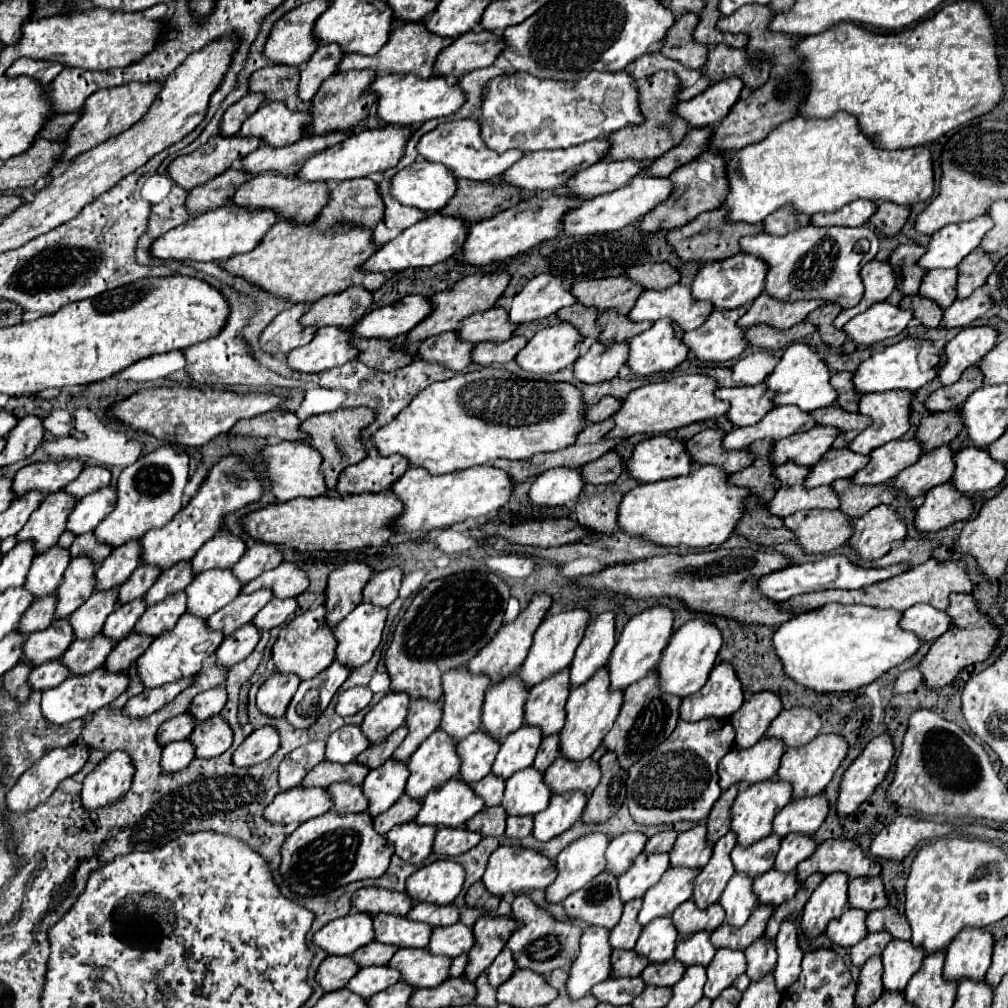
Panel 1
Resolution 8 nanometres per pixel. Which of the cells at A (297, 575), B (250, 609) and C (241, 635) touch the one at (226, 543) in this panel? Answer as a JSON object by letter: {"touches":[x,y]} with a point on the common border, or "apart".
{"A":"apart","B":"apart","C":"apart"}

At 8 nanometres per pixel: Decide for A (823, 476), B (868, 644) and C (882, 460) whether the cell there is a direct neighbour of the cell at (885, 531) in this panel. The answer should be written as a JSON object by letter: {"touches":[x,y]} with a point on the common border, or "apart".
{"A":"apart","B":"apart","C":"apart"}

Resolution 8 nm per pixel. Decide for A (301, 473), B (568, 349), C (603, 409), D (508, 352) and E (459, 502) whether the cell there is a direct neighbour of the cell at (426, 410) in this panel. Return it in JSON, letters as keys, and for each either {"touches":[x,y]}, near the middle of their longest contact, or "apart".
{"A":"apart","B":{"touches":[535,377]},"C":{"touches":[585,415]},"D":{"touches":[489,366]},"E":{"touches":[450,472]}}

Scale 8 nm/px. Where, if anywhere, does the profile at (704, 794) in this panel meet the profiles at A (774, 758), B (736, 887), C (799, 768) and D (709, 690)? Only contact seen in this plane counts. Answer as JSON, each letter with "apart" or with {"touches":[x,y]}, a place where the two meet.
{"A":{"touches":[717,767]},"B":"apart","C":"apart","D":{"touches":[703,719]}}

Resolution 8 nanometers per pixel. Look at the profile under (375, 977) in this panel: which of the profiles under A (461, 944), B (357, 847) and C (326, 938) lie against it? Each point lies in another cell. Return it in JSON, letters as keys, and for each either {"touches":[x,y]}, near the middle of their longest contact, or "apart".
{"A":"apart","B":"apart","C":"apart"}

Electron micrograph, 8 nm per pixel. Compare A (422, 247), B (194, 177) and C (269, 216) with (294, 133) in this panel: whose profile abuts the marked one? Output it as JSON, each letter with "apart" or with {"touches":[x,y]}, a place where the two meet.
{"A":"apart","B":{"touches":[251,136]},"C":"apart"}

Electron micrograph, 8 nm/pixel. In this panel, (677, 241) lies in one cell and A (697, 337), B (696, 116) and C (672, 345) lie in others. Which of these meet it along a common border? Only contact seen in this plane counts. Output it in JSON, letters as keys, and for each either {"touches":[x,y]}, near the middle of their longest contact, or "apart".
{"A":"apart","B":"apart","C":"apart"}

